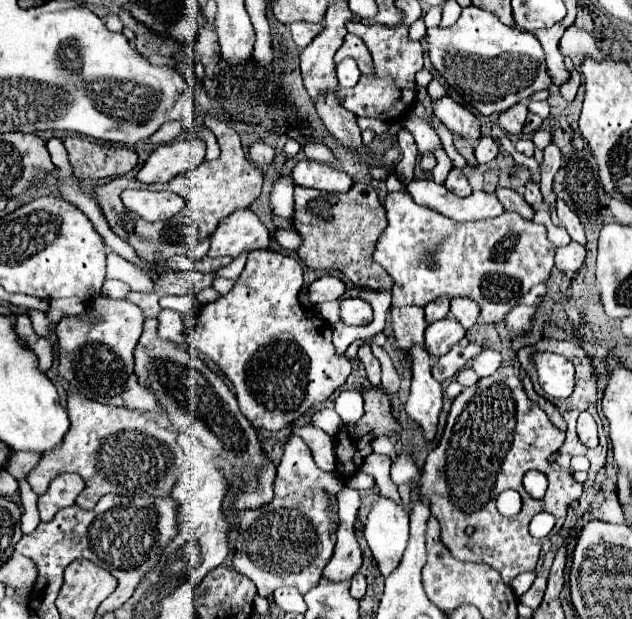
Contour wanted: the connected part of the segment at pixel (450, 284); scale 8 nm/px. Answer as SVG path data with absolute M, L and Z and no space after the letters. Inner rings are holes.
M389 192L383 200L387 212L387 228L377 240L373 260L381 264L387 274L393 278L393 308L399 306L427 306L431 302L449 296L449 298L471 298L481 308L481 318L485 324L499 322L505 318L521 298L535 284L545 282L553 268L555 244L547 238L547 228L522 218L515 212L503 212L491 220L479 222L457 222L451 220L427 206L417 204L409 192Z

